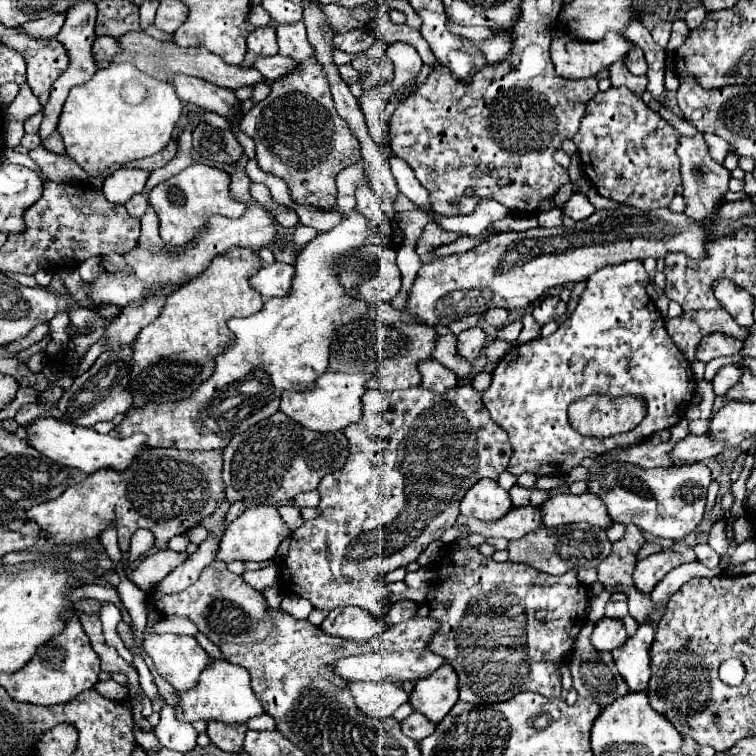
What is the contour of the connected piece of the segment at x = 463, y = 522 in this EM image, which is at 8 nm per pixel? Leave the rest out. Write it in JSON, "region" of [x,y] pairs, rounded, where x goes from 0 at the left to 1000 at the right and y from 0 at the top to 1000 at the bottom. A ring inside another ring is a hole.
{"region":[[[714,669],[677,672],[675,680],[669,680],[669,685],[661,685],[659,690],[632,690],[627,685],[608,683],[603,688],[601,698],[595,698],[595,701],[590,701],[590,706],[585,706],[587,712],[582,712],[582,717],[585,720],[595,720],[608,696],[619,696],[624,704],[632,704],[632,706],[638,706],[643,712],[648,712],[648,709],[664,709],[669,714],[683,714],[683,712],[696,709],[704,701],[717,698]]]}

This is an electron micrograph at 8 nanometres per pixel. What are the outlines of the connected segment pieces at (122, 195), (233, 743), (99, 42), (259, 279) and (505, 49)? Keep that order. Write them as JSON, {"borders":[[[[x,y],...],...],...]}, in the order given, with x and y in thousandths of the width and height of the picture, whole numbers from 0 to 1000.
{"borders":[[[[159,222],[146,235],[138,238],[135,254],[146,267],[164,270],[177,257],[185,257],[190,251],[190,243],[196,238],[198,228],[183,225],[183,222]]],[[[275,955],[272,971],[296,995],[320,992],[320,976],[328,960],[294,960],[294,955]]],[[[130,48],[124,56],[124,77],[130,82],[130,87],[143,87],[151,77],[151,71],[159,69],[159,61],[151,50],[146,48]]],[[[349,349],[344,360],[331,370],[331,376],[349,392],[349,394],[365,394],[378,392],[386,384],[386,368],[389,368],[389,352],[386,349]]],[[[651,40],[651,42],[653,42],[653,50],[640,53],[640,56],[627,56],[627,61],[632,66],[638,66],[638,71],[640,71],[640,77],[643,77],[646,85],[664,82],[677,69],[675,42],[672,40]]]]}

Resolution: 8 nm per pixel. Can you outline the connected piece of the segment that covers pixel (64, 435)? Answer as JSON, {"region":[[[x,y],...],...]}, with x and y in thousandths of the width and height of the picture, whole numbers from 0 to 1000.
{"region":[[[50,553],[42,561],[37,561],[34,569],[37,569],[37,587],[48,593],[53,601],[85,616],[103,619],[114,627],[122,627],[132,619],[164,622],[188,595],[193,595],[190,574],[175,574],[169,579],[151,579],[146,574],[130,574],[122,566],[106,566],[106,563],[98,563],[74,553]]]}

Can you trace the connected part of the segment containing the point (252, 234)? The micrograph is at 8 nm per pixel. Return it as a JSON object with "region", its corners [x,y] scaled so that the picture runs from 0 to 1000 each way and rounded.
{"region":[[[317,225],[310,228],[307,230],[307,249],[304,249],[307,259],[328,270],[328,278],[325,278],[325,283],[320,288],[304,291],[304,288],[296,288],[296,286],[278,286],[275,302],[262,307],[259,315],[249,323],[251,328],[246,328],[235,339],[225,339],[225,328],[222,325],[212,336],[198,336],[196,331],[180,325],[177,331],[172,331],[167,336],[167,347],[175,354],[175,362],[164,365],[164,362],[146,362],[146,360],[135,357],[130,370],[119,376],[122,399],[124,402],[153,402],[153,405],[164,407],[172,399],[188,397],[193,384],[206,384],[209,378],[217,378],[217,376],[238,376],[241,370],[254,370],[257,365],[267,362],[286,339],[296,336],[307,325],[331,325],[336,331],[344,331],[347,325],[357,325],[365,317],[362,315],[365,312],[362,286],[354,280],[354,275],[349,275],[347,270],[341,270],[331,259],[328,249],[331,249],[331,235],[325,233],[325,228],[317,228]]]}

